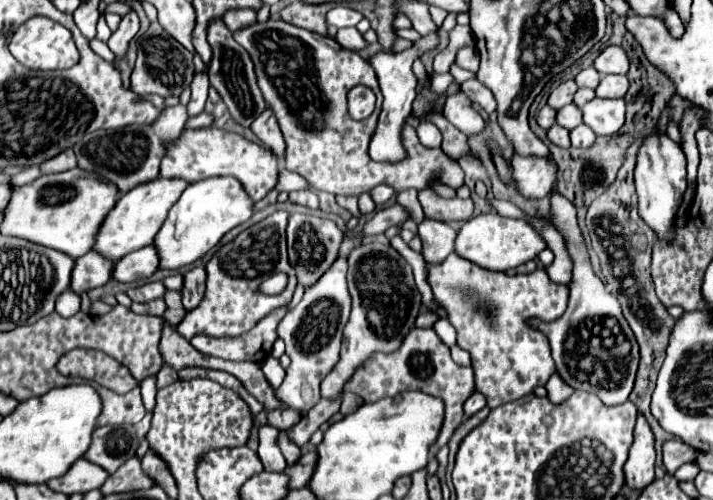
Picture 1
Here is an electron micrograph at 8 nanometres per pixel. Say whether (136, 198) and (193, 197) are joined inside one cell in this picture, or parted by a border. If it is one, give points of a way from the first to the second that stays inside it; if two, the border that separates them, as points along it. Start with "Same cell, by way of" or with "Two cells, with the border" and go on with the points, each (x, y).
Two cells, with the border (153, 244), (157, 233), (165, 224), (165, 221), (168, 220), (173, 205), (177, 204), (177, 201), (190, 184)

